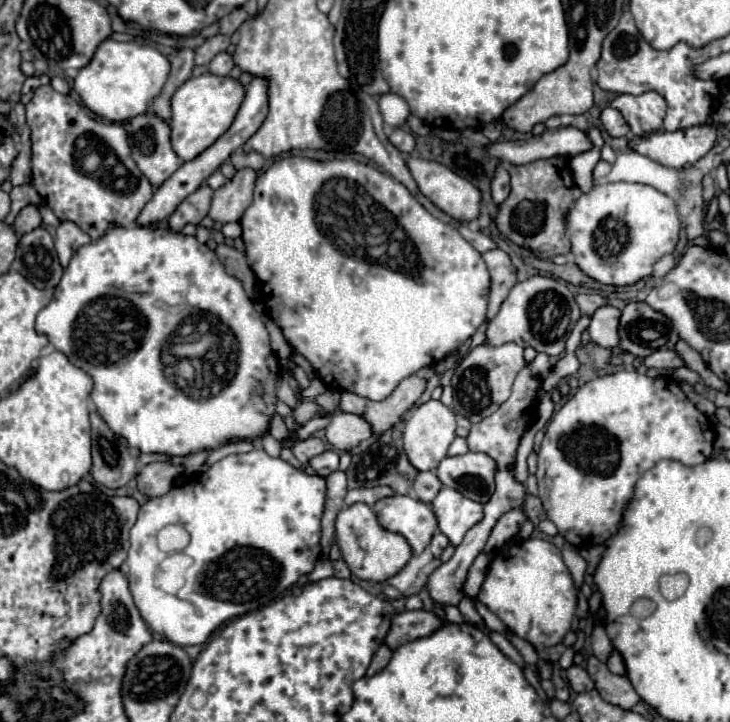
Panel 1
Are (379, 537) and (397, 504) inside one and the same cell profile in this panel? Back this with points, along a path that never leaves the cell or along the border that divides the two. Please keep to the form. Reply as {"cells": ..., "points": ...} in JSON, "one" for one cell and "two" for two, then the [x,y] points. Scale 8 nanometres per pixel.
{"cells":"two","points":[[373,508],[380,525],[384,529],[400,533],[400,535],[403,535],[408,540],[408,543],[412,546],[413,555]]}

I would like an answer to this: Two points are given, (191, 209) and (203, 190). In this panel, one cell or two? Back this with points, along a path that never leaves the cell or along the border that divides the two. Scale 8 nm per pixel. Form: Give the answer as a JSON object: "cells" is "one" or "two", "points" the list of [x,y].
{"cells":"one","points":[[191,210],[200,215]]}

